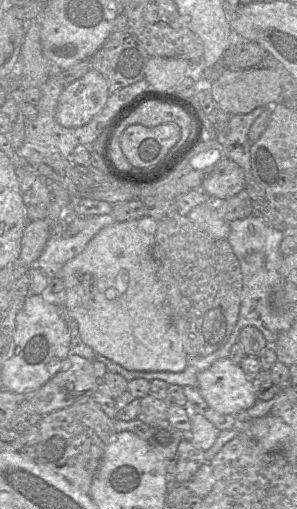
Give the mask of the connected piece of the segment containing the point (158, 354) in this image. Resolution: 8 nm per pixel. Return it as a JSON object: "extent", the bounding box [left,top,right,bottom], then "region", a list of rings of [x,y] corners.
{"extent":[61,215,188,372],"region":[[[145,215],[102,228],[80,254],[65,263],[61,279],[66,291],[66,307],[77,321],[82,341],[95,353],[127,370],[181,372],[187,366],[188,355],[172,323],[171,304],[152,255],[157,222]]]}

